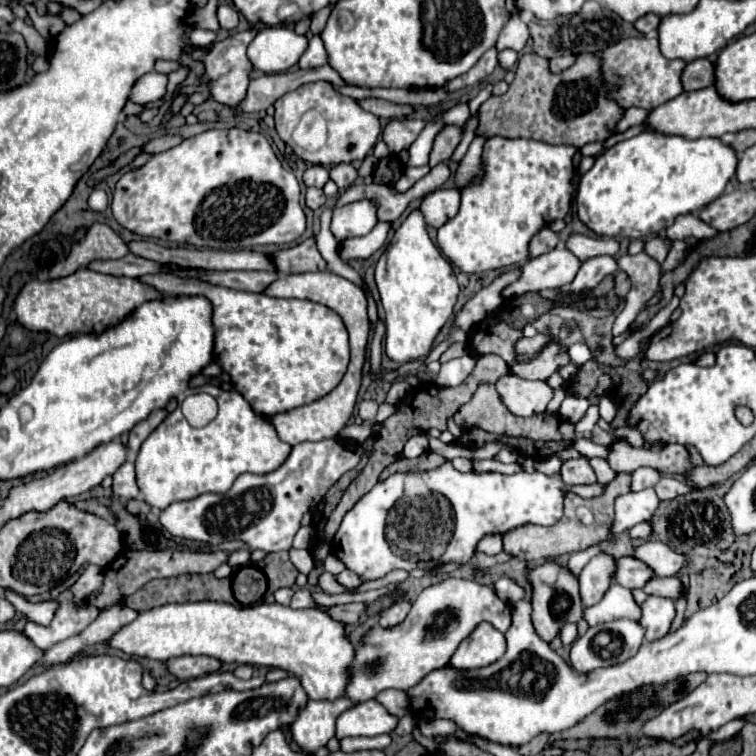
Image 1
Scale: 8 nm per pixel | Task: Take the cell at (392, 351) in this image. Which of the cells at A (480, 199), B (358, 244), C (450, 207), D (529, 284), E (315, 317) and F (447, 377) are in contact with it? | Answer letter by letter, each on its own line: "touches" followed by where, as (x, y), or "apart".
A: touches (442, 252)
B: touches (387, 243)
C: touches (423, 217)
D: apart
E: apart
F: apart

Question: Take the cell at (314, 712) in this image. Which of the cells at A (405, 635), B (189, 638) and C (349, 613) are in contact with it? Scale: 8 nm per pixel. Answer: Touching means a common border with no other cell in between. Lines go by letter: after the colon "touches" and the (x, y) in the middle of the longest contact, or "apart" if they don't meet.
A: touches (351, 699)
B: touches (327, 700)
C: apart

